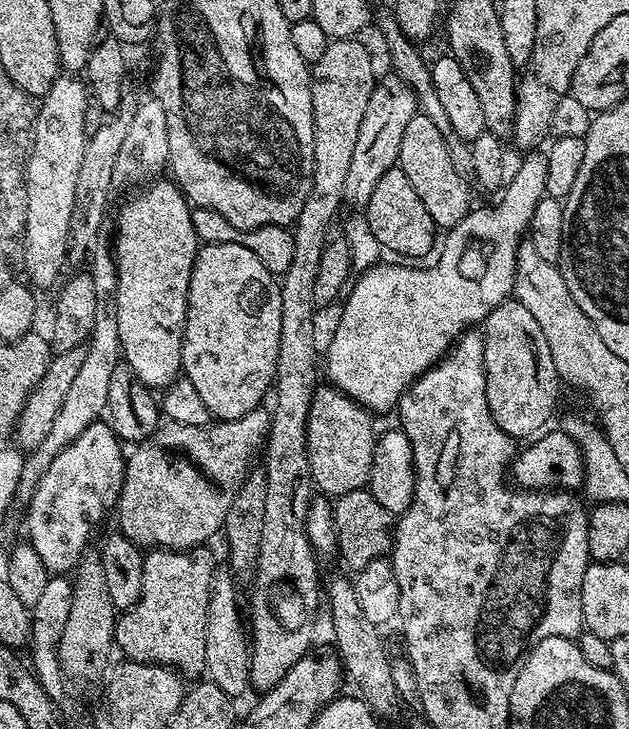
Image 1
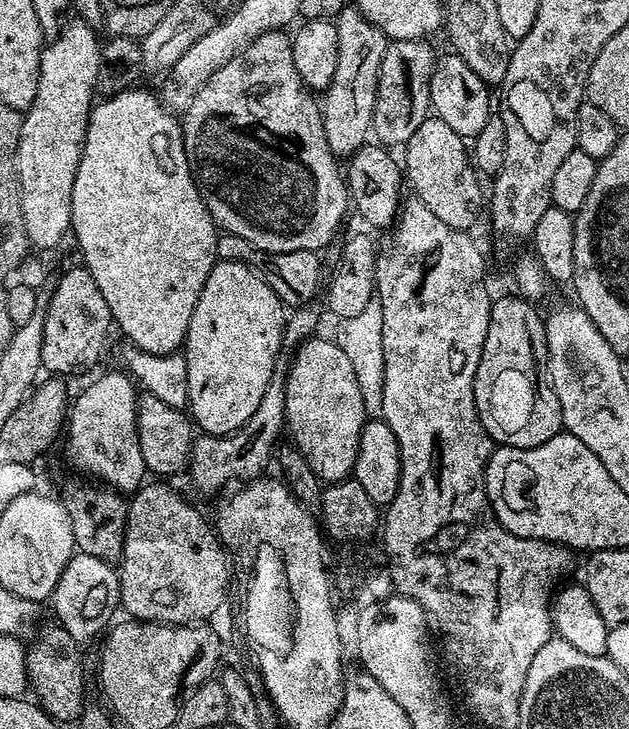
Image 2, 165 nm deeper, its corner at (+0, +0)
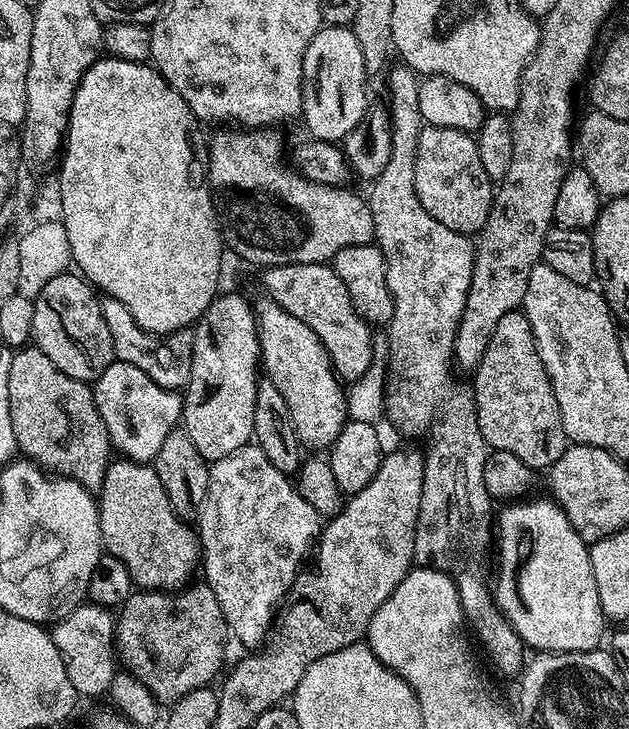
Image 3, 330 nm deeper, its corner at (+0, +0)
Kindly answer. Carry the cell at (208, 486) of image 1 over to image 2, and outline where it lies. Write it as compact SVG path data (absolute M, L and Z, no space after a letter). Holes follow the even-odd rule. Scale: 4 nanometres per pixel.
M266 386L266 394L262 394L262 402L258 402L258 410L248 421L241 426L236 432L232 432L229 436L209 436L200 434L193 439L192 450L186 461L186 472L192 475L192 480L196 483L196 488L200 492L216 492L219 488L227 486L231 480L240 480L238 482L251 482L261 475L260 472L268 464L268 459L273 459L274 453L278 448L278 441L281 439L282 433L286 428L284 419L284 407L286 406L286 394L280 396L280 392L276 392L276 396L272 396L272 388Z

